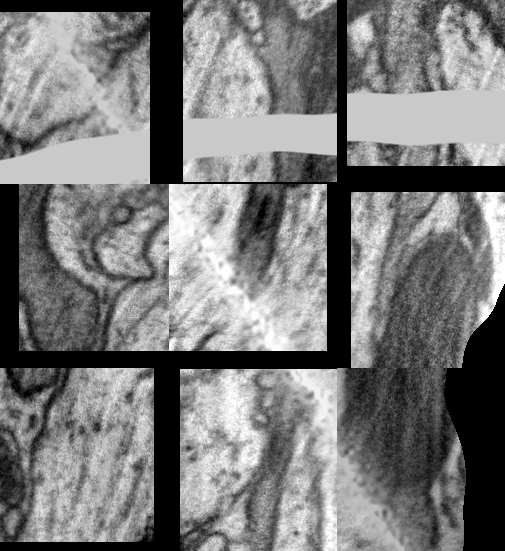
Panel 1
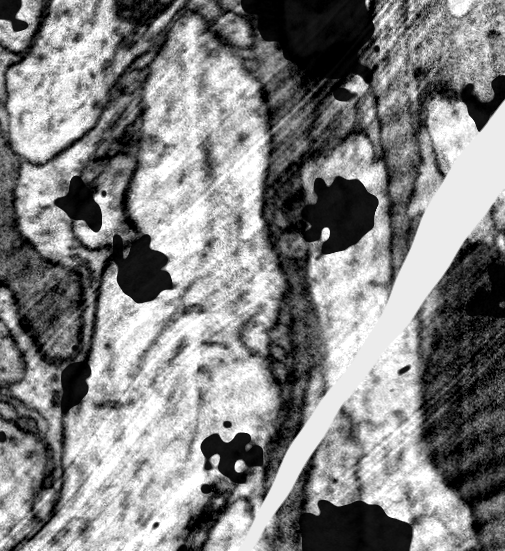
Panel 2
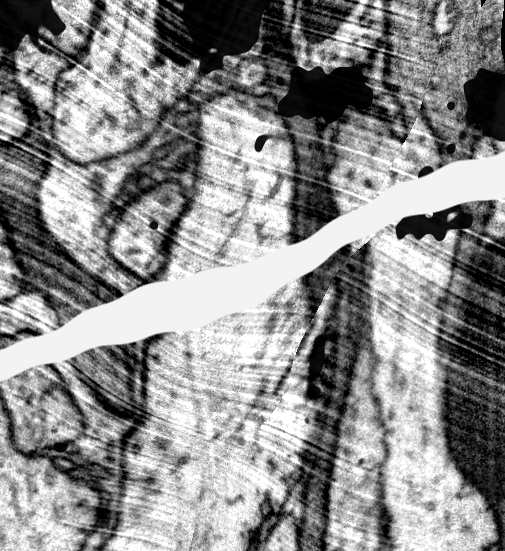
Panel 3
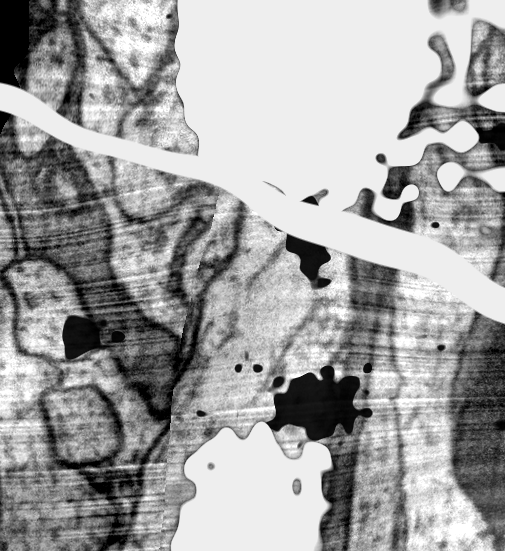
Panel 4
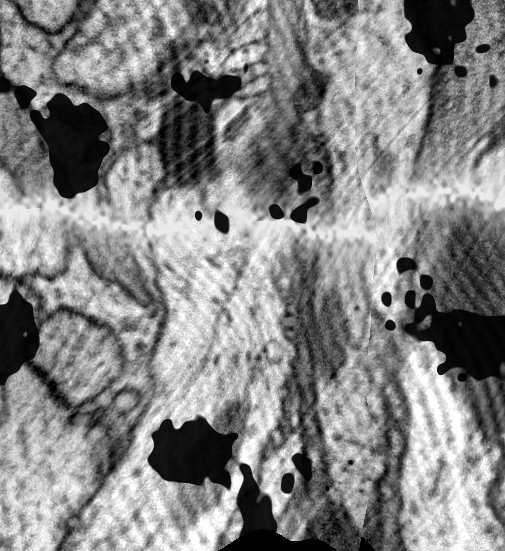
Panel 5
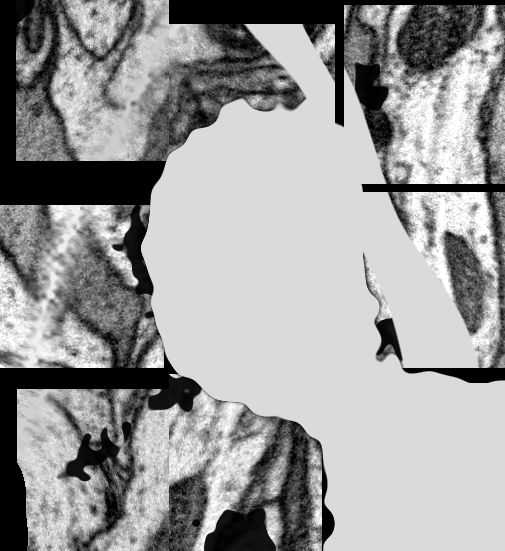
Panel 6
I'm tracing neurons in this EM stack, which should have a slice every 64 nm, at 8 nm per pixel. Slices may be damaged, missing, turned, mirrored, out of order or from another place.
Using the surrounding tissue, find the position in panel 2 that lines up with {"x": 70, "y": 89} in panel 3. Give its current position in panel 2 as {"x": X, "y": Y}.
{"x": 22, "y": 83}

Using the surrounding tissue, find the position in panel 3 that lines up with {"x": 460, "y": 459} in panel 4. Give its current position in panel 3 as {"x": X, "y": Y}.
{"x": 454, "y": 442}

